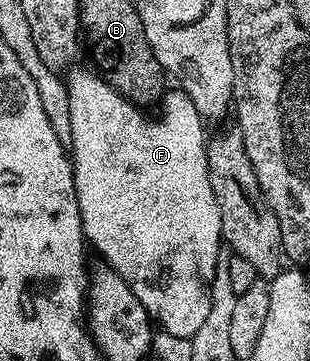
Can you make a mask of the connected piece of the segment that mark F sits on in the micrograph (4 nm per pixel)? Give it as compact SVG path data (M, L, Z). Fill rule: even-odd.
M76 69L68 71L67 85L69 88L69 107L71 108L73 179L75 180L79 212L81 213L81 230L85 234L85 241L92 249L94 246L105 257L102 258L104 265L111 267L119 276L123 276L123 280L127 280L131 292L135 292L135 296L139 296L139 304L143 304L143 308L147 308L150 319L160 329L162 326L173 338L192 339L193 335L199 332L199 328L203 328L211 308L213 278L216 275L218 259L222 257L221 248L223 249L219 205L216 203L215 194L211 188L211 180L208 179L206 123L199 116L195 104L191 104L191 96L187 96L180 88L173 88L170 94L168 91L164 95L163 101L160 103L160 106L162 105L161 119L158 122L148 122L141 115L143 113L142 107L122 94L120 90L109 85L104 77L96 78L89 70Z

